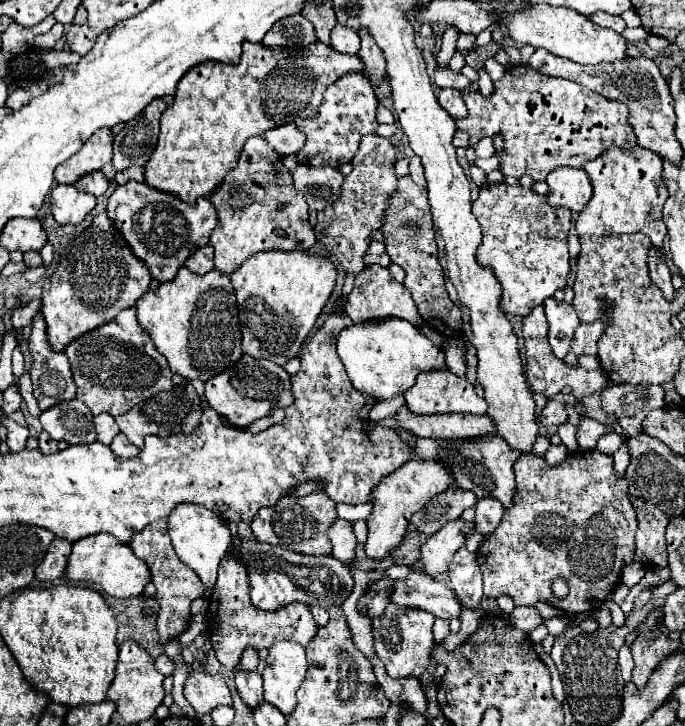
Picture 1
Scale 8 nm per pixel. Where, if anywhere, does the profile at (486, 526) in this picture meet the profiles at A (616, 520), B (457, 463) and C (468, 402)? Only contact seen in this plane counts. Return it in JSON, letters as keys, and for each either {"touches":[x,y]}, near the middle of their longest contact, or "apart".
{"A":{"touches":[498,524]},"B":{"touches":[493,497]},"C":"apart"}

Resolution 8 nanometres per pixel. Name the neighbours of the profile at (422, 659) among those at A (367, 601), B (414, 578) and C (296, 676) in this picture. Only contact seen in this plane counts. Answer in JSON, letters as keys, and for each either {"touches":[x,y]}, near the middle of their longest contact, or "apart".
{"A":{"touches":[383,611]},"B":{"touches":[414,607]},"C":"apart"}

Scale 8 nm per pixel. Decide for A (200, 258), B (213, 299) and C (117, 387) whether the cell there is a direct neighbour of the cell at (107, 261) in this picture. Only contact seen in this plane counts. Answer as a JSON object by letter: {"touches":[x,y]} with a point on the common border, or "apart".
{"A":"apart","B":{"touches":[141,297]},"C":{"touches":[96,328]}}

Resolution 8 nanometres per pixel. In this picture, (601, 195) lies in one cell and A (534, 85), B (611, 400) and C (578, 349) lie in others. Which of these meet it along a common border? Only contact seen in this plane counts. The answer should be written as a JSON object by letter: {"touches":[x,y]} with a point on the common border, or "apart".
{"A":{"touches":[606,150]},"B":"apart","C":"apart"}

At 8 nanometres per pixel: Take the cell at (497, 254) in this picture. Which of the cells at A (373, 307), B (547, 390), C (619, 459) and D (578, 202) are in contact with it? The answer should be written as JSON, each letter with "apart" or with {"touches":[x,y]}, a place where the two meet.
{"A":"apart","B":{"touches":[533,309]},"C":"apart","D":{"touches":[556,206]}}

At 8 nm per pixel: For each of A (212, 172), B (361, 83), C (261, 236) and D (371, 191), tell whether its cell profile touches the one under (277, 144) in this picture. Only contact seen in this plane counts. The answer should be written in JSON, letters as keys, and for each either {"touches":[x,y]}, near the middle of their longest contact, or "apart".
{"A":{"touches":[276,126]},"B":{"touches":[303,136]},"C":{"touches":[270,146]},"D":"apart"}

